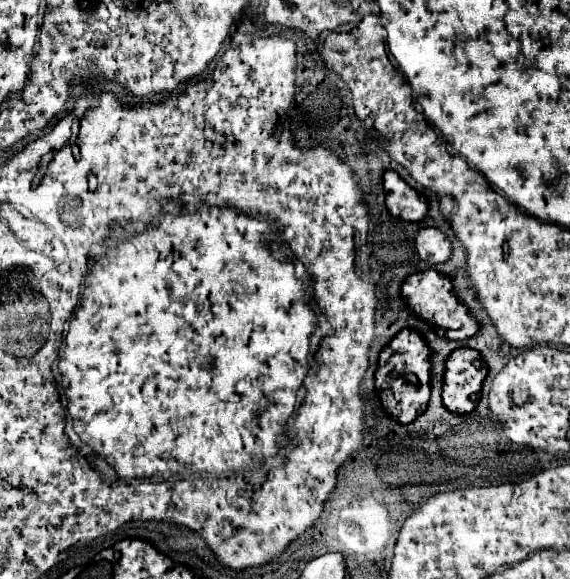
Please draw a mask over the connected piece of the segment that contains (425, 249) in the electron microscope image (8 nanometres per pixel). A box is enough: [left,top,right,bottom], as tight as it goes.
[414,227,450,265]

